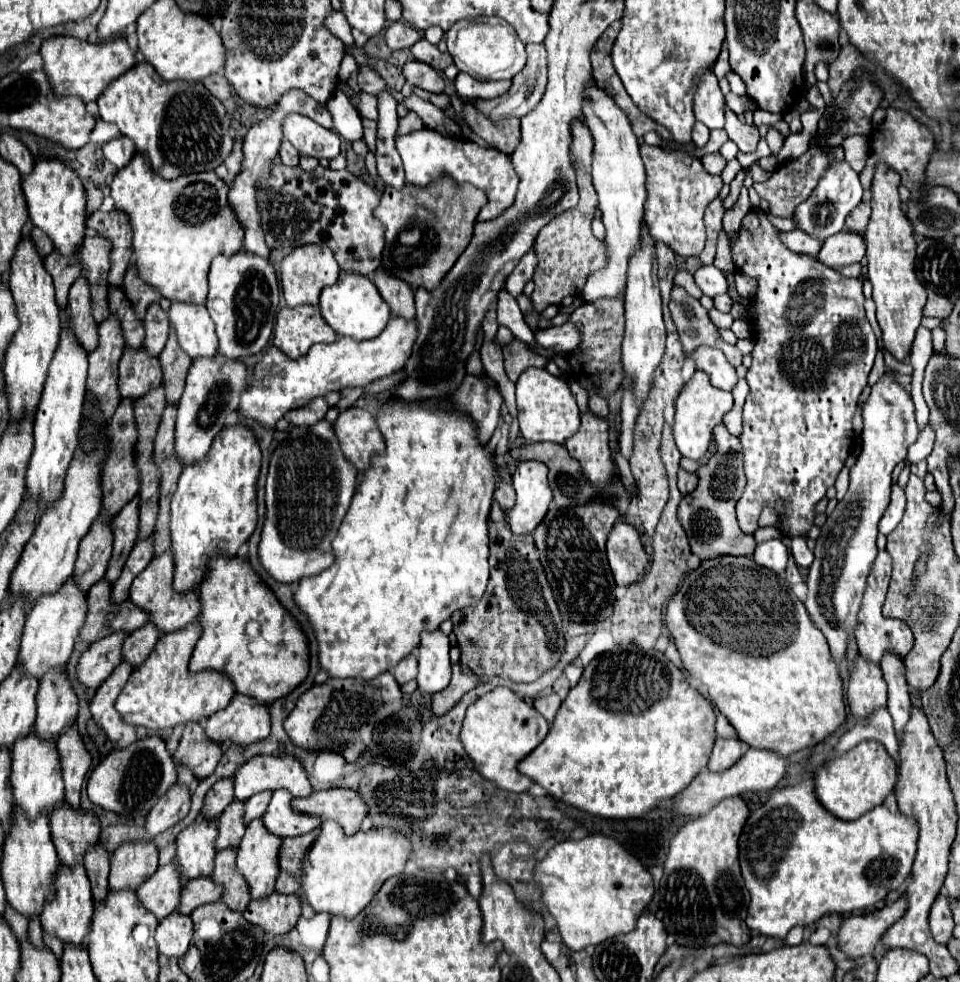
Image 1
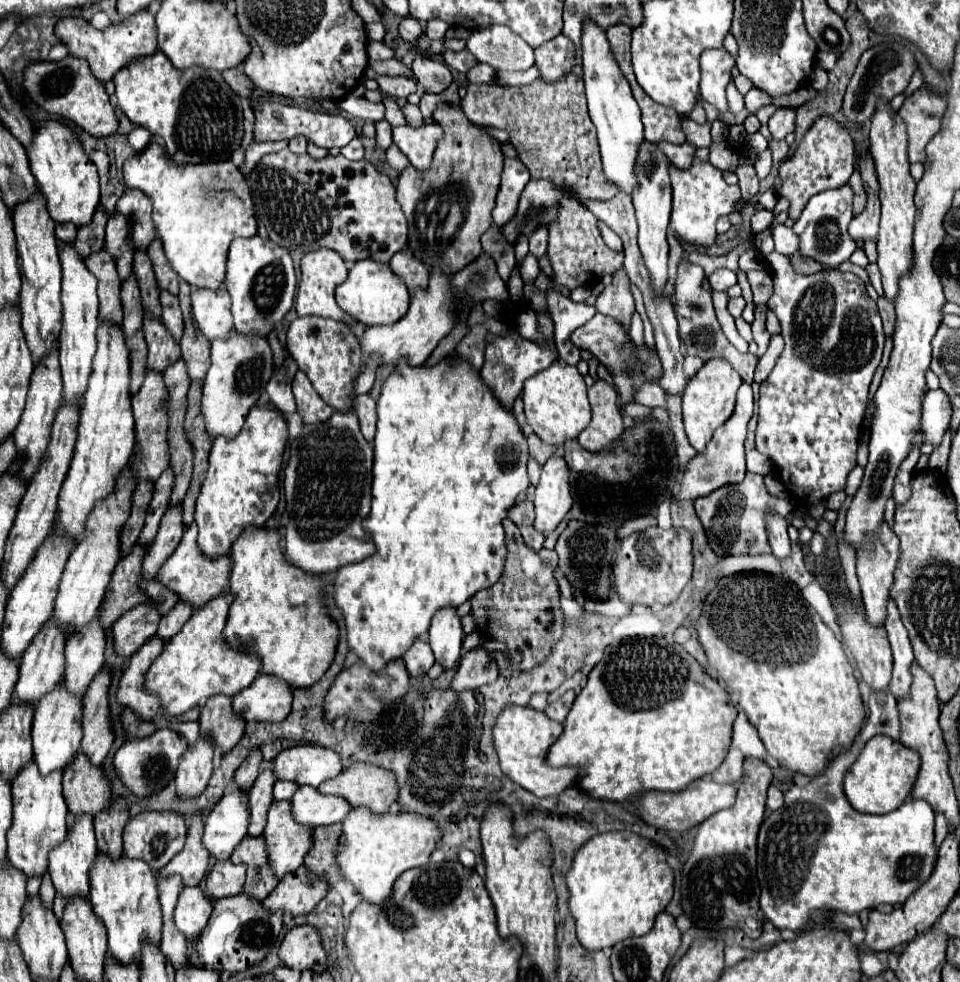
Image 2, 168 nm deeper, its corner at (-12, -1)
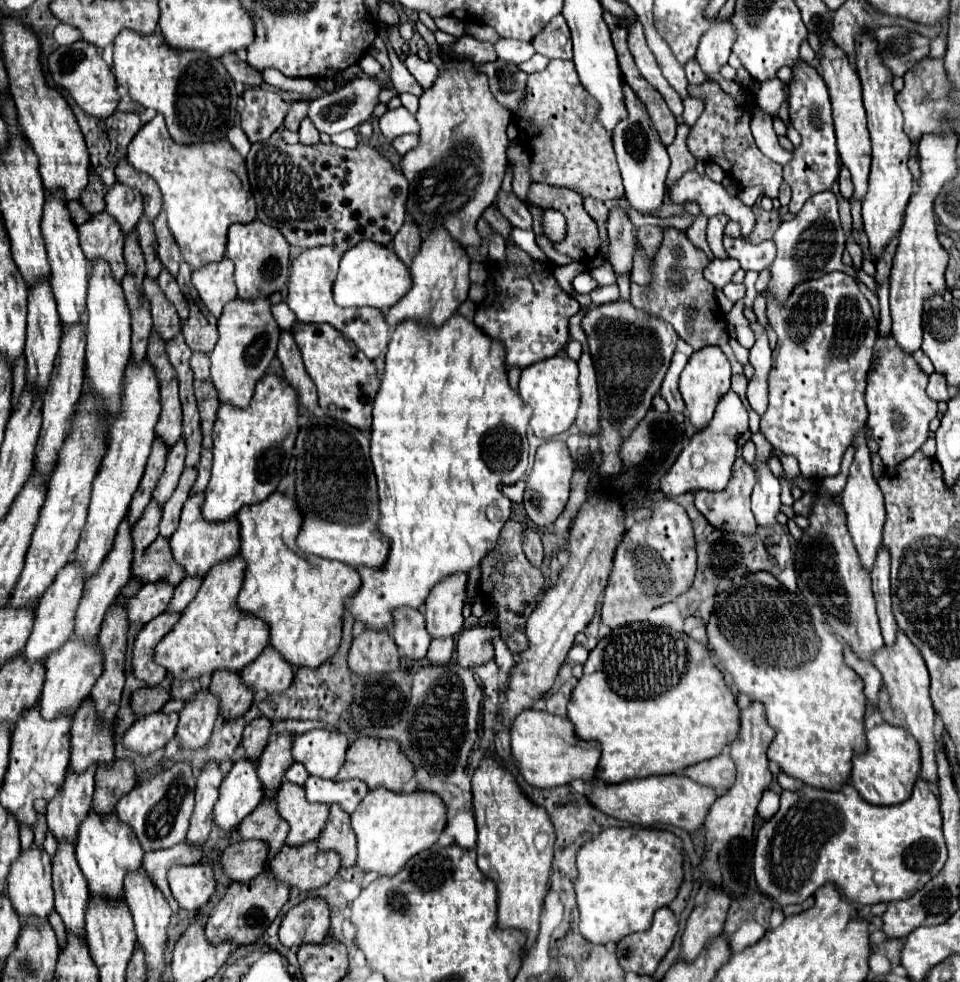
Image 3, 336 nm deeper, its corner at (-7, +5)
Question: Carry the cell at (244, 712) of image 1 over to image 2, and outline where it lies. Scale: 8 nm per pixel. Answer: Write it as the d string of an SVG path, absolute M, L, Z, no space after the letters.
M260 674L246 690L234 696L234 712L246 722L280 722L290 714L290 706L292 688L282 678L270 674Z

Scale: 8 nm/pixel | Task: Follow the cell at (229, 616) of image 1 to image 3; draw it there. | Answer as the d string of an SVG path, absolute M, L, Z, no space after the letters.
M273 492L265 502L245 506L237 514L241 526L241 548L239 554L245 560L245 578L237 598L241 612L261 618L269 626L269 644L295 668L317 668L329 660L341 642L341 620L343 620L343 600L357 592L361 578L355 568L345 566L337 560L309 556L297 550L295 538L301 528L301 512L293 496Z

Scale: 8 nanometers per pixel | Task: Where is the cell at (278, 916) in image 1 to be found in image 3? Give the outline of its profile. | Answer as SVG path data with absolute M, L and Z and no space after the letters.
M315 842L301 848L283 846L281 852L271 860L269 872L277 882L285 882L299 892L313 892L329 884L339 868L341 858L335 852L317 850Z

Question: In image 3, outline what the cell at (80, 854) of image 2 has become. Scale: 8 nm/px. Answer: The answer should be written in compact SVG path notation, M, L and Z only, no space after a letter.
M95 768L75 776L67 770L65 788L47 804L47 828L57 842L77 842L77 832L91 808Z

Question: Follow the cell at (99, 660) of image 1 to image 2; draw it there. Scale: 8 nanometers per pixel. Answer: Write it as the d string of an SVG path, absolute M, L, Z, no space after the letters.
M148 604L134 606L134 610L122 614L122 618L118 618L112 626L116 652L122 656L132 656L150 636L154 636L160 618L162 616L156 606Z

